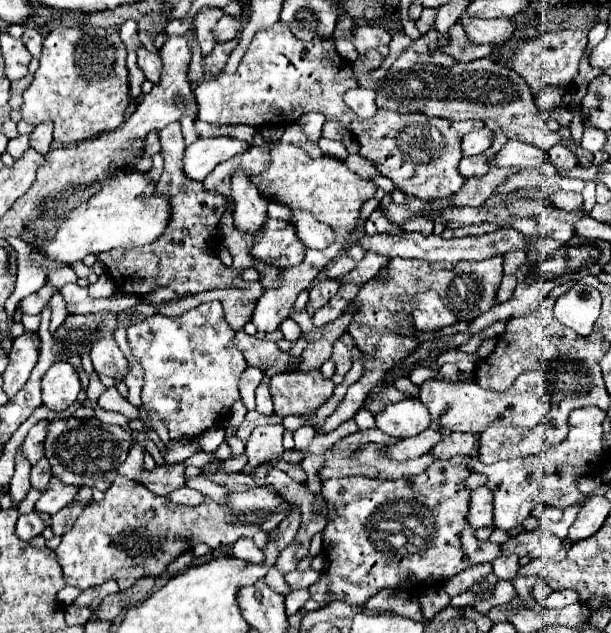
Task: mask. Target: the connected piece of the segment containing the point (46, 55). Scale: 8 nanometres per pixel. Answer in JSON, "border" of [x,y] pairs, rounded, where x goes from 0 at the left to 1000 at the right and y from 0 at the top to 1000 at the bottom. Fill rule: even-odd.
{"border":[[[136,39],[83,49],[70,65],[57,125],[38,144],[38,188],[57,197],[77,188],[87,191],[87,220],[100,229],[113,229],[195,201],[205,188],[205,172],[214,153],[205,106],[208,74],[195,58],[195,46],[198,39],[172,46]]]}

